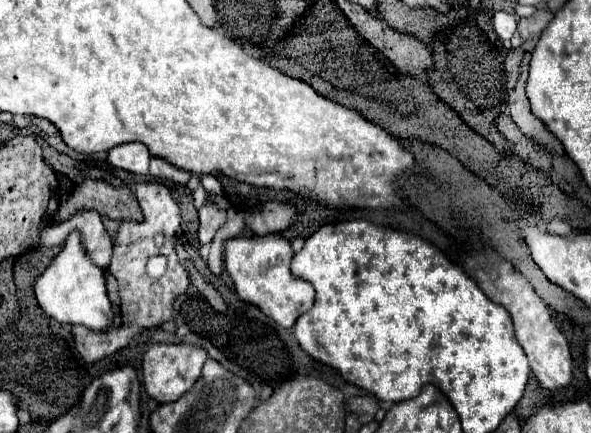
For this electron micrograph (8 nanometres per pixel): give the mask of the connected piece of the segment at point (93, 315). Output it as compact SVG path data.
M72 233L66 239L64 249L56 255L56 259L48 265L48 269L38 277L38 283L34 285L34 293L44 313L56 319L58 323L82 325L92 331L106 331L110 327L112 303L106 291L104 271L98 269L88 259L84 247L80 245L78 233Z

